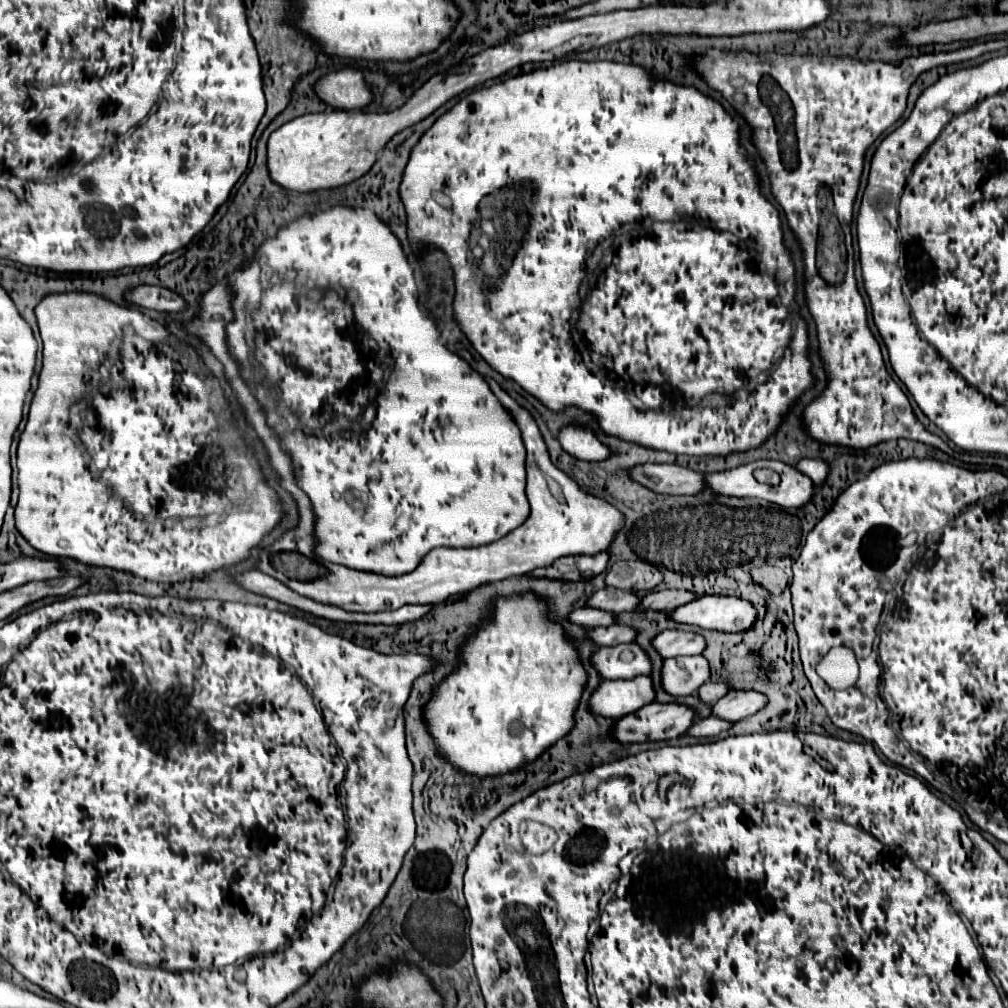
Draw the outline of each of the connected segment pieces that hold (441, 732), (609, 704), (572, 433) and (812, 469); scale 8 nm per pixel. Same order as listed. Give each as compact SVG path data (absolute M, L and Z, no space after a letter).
M531 596L501 600L497 612L493 612L493 620L485 620L481 632L465 644L459 670L435 688L433 700L425 706L425 720L429 732L433 732L437 740L439 752L457 768L475 776L505 774L513 768L521 768L525 762L533 760L537 752L555 744L559 736L571 732L573 712L587 676L577 660L573 644L563 636L559 624L547 620L547 612L545 604L537 604Z
M635 676L631 680L603 680L589 698L593 714L605 718L621 718L637 712L655 700L655 690L649 676Z
M567 426L559 432L559 442L565 452L569 452L575 458L581 460L603 460L611 454L607 446L603 446L591 428L579 428L579 426Z
M803 458L797 462L795 466L801 474L809 476L813 480L813 486L815 488L821 488L829 476L829 462L817 458L817 460L811 460L811 458Z

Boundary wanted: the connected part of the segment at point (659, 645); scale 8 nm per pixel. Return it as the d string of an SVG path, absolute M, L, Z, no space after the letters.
M663 630L651 640L651 644L665 660L685 654L703 654L705 650L705 640L699 634L683 630Z

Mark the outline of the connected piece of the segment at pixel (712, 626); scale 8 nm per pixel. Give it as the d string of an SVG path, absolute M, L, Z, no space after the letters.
M703 596L669 612L677 624L689 624L705 630L741 632L753 626L755 608L741 598L729 596Z

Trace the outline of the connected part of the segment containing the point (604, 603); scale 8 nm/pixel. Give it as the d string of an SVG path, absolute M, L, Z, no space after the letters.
M603 588L597 590L593 596L589 596L587 604L589 608L597 608L603 612L631 612L637 608L637 596L633 592L625 592L625 590L617 590L617 588Z

